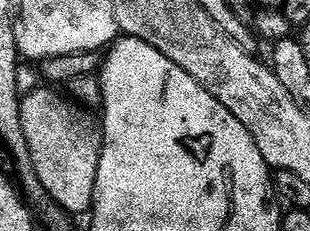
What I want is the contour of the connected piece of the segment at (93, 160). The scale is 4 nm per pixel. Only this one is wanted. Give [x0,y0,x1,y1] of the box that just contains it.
[21,86,103,214]

